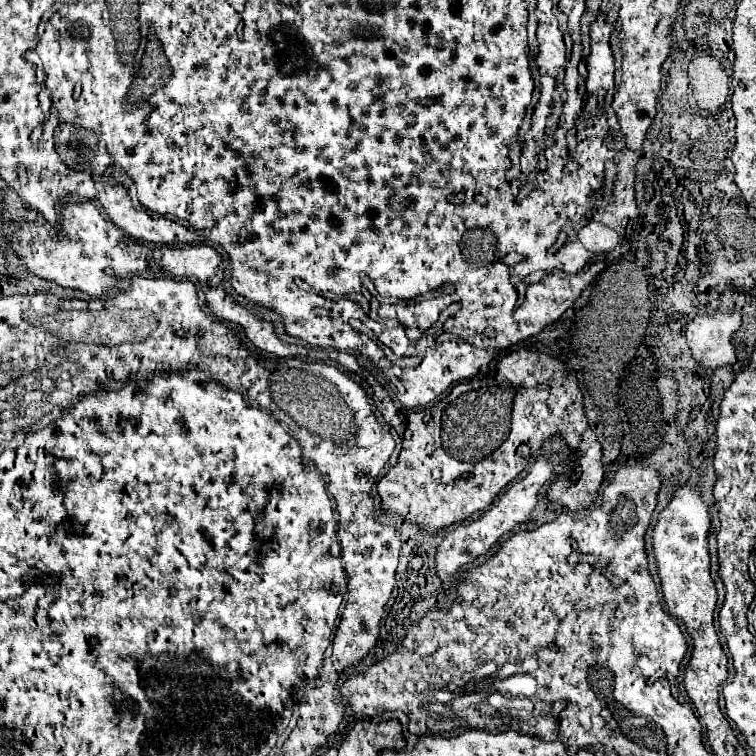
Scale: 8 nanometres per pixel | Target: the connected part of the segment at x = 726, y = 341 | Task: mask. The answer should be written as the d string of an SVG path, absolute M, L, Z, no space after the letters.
M716 309L712 315L696 315L686 327L686 339L692 351L692 357L704 367L720 367L720 365L734 365L736 351L732 347L732 335L742 325L740 311L722 311Z

